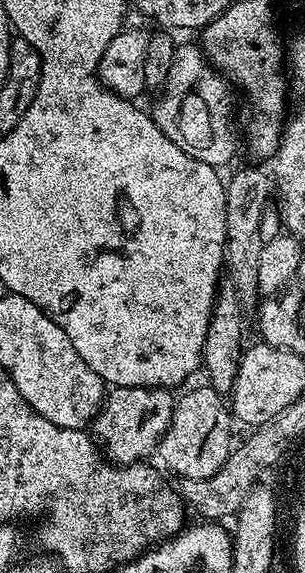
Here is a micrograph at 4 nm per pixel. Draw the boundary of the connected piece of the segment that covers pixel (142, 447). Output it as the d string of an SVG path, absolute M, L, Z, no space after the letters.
M114 386L107 393L92 423L92 434L104 444L104 454L109 461L115 464L140 462L157 451L174 411L176 398L169 393L169 389L149 386Z

